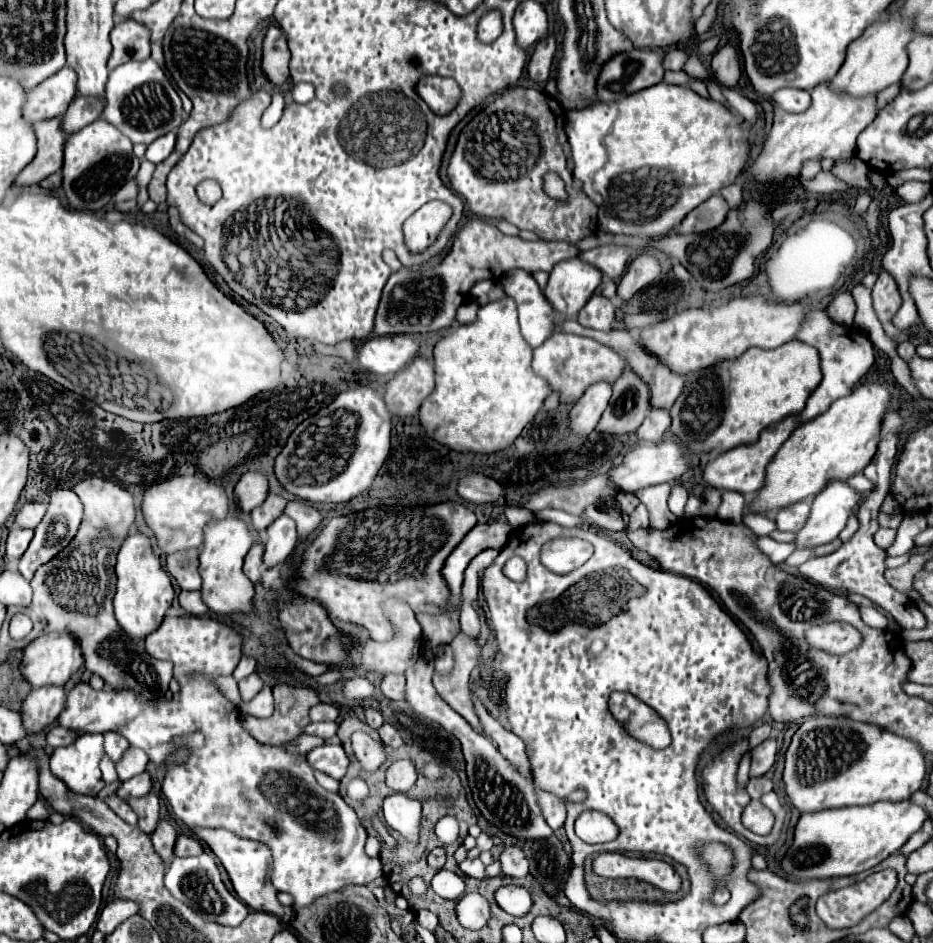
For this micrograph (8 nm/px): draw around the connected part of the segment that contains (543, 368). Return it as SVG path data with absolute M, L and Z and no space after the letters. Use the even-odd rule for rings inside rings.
M558 332L554 334L554 338L548 338L540 348L534 350L532 368L536 374L544 376L550 382L552 390L560 392L562 402L576 402L590 384L600 380L614 382L626 368L626 362L612 348L596 342L594 338Z

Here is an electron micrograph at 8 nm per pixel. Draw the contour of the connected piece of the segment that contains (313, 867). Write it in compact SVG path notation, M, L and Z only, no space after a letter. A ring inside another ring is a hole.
M182 616L164 620L186 620L186 622L162 622L152 634L146 636L146 650L152 658L174 662L174 678L180 684L180 692L170 701L144 701L134 696L132 690L94 690L90 684L76 684L68 694L68 708L58 716L58 726L72 732L118 732L130 746L142 748L148 758L158 766L164 758L180 744L190 746L192 756L186 764L170 766L162 782L162 792L168 798L174 814L188 826L202 828L228 828L230 832L264 842L272 850L272 886L278 892L286 892L294 898L296 908L310 906L314 900L328 892L336 892L350 884L370 884L374 878L382 876L382 864L378 858L368 858L364 852L364 842L368 838L362 822L358 820L354 808L350 808L338 792L324 790L316 778L312 766L302 756L292 756L284 746L266 746L254 740L246 730L242 730L238 708L222 696L214 680L218 676L230 676L242 658L242 638L236 630L226 624L214 622L210 618Z

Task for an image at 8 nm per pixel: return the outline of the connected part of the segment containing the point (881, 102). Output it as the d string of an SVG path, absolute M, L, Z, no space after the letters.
M900 82L884 88L884 90L878 94L878 108L880 108L880 106L886 106L886 102L890 102L900 90L902 90L902 84L900 84Z

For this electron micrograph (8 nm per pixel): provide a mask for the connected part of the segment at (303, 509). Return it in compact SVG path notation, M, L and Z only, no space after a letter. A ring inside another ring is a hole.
M302 500L288 502L288 506L284 508L284 514L290 516L296 522L296 528L298 528L298 536L300 538L306 538L322 522L320 510L314 508L314 506L310 506L310 504L306 504L306 502L302 502Z

